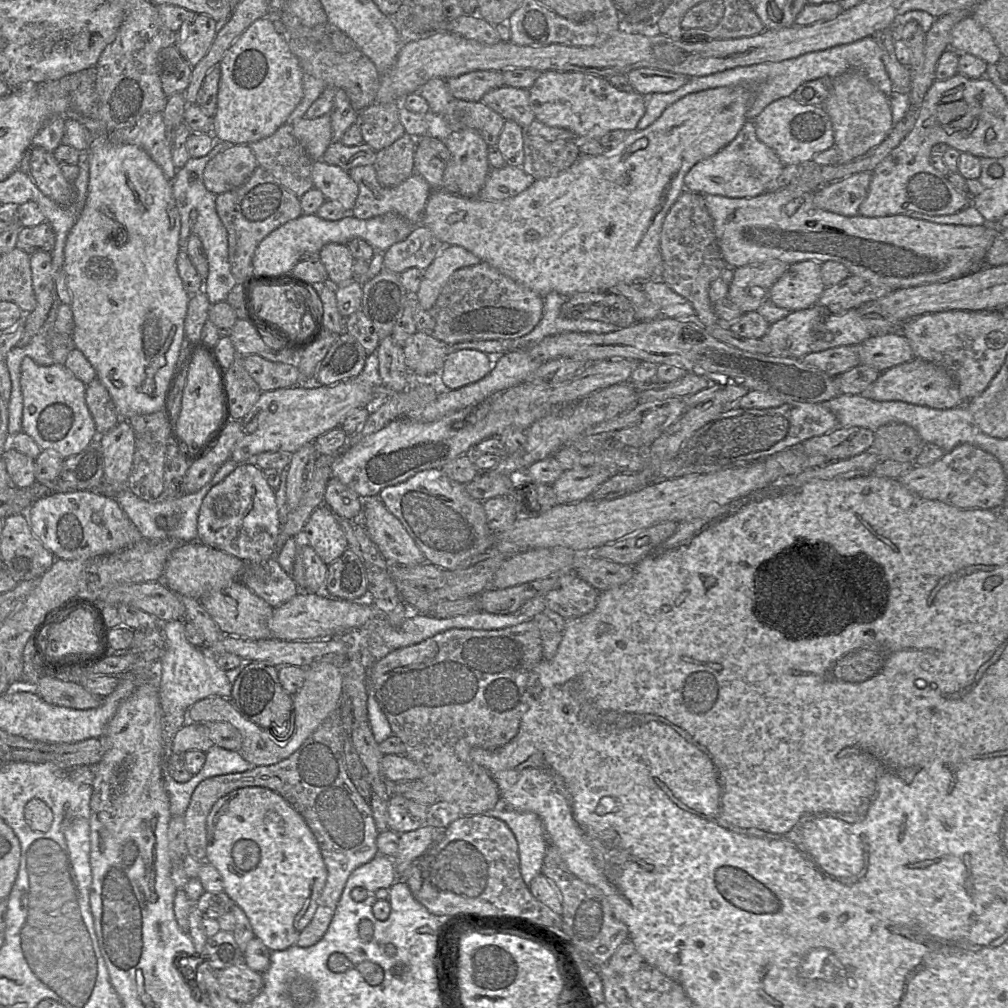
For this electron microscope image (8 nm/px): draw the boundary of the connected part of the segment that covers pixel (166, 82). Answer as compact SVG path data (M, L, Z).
M177 45L164 48L158 57L162 88L167 97L184 93L189 86L193 67L182 56Z

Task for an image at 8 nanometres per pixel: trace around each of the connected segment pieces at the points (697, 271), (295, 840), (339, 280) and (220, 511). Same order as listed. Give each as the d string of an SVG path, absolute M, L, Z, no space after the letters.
M683 190L666 214L660 233L663 260L662 280L690 302L695 319L705 328L720 322L709 298L711 282L720 277L726 265L717 243L713 220L701 194Z
M244 787L221 797L207 817L206 861L223 877L224 892L243 909L255 937L270 951L296 945L302 930L312 920L327 881L318 841L305 819L280 794L266 787Z
M327 244L320 250L318 257L327 271L328 283L334 288L352 280L352 268L355 259L347 245Z
M253 462L238 464L224 480L213 486L205 496L198 516L198 541L244 562L264 562L275 554L275 544L281 530L275 491L267 483L263 471Z

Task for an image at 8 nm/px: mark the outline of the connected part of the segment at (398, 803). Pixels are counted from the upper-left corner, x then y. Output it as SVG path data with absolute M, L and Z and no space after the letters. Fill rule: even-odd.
M392 795L388 805L388 825L397 833L414 831L426 825L428 806L400 795Z

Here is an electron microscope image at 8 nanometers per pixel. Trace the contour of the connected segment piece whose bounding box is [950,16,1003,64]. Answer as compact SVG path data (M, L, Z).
M972 16L953 27L950 48L959 54L972 54L988 64L996 64L1003 57L992 35Z

